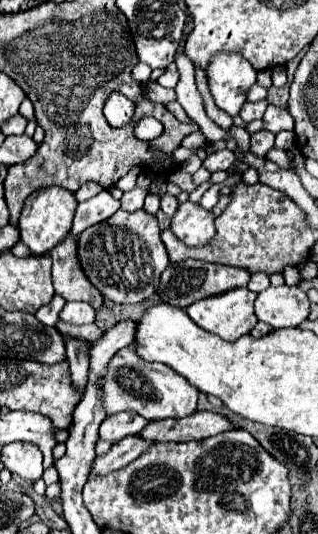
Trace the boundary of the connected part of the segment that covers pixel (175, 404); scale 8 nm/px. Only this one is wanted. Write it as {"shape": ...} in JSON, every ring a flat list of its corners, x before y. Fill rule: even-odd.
{"shape":[[130,345,112,357,102,391,104,391,102,401,106,415,114,415,118,411,136,411,138,415,150,421,168,419,168,417,178,419,196,413,196,399,200,393,182,375,168,369,164,363,142,361]]}

